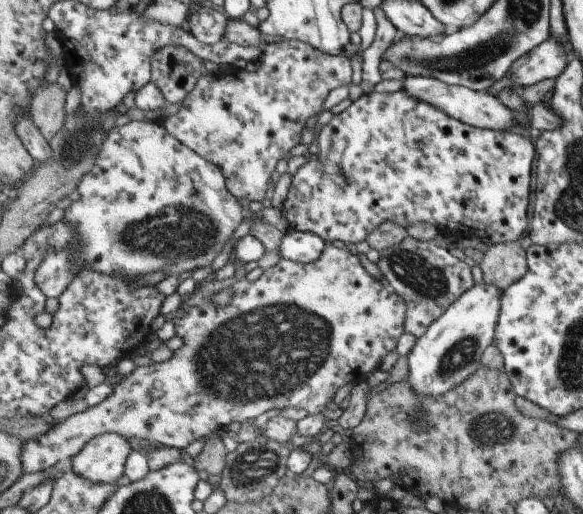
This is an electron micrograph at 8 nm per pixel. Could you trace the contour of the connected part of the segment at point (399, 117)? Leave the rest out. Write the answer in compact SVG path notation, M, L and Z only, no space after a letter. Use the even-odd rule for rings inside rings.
M403 88L396 92L379 93L370 91L363 93L347 109L334 115L319 132L317 142L318 154L307 156L309 161L304 163L292 178L292 185L282 206L282 215L290 223L289 230L300 232L313 232L319 234L325 241L331 244L358 244L367 240L370 232L382 226L384 222L396 222L402 228L418 222L428 223L435 226L442 234L454 237L475 236L476 232L484 238L488 238L491 244L514 242L522 238L522 234L528 228L528 206L533 206L530 200L532 194L532 166L536 158L534 144L520 134L509 131L485 129L466 124L461 120L451 117L444 110L422 102L414 96L410 96Z

